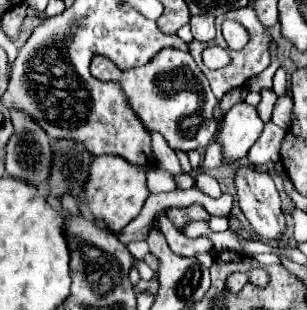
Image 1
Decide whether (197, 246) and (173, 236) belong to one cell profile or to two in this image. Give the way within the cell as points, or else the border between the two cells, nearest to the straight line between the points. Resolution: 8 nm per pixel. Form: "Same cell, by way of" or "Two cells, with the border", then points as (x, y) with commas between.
Same cell, by way of (185, 240)

